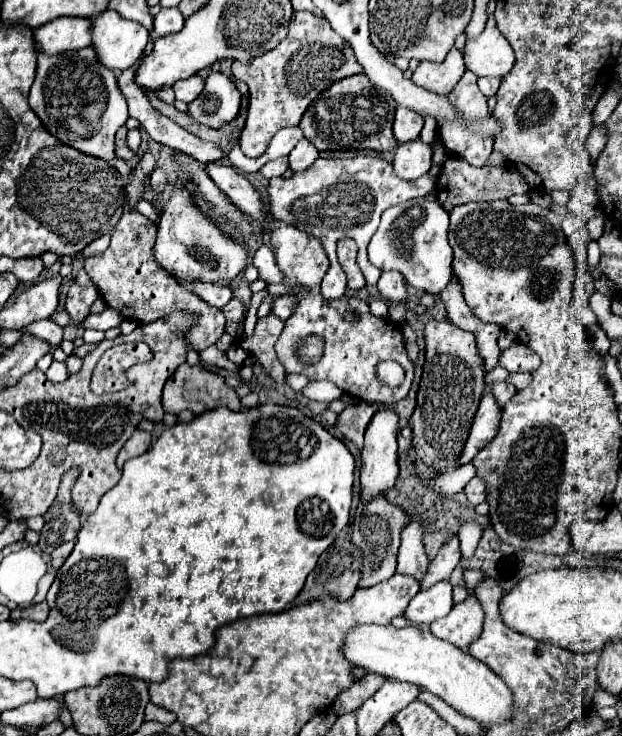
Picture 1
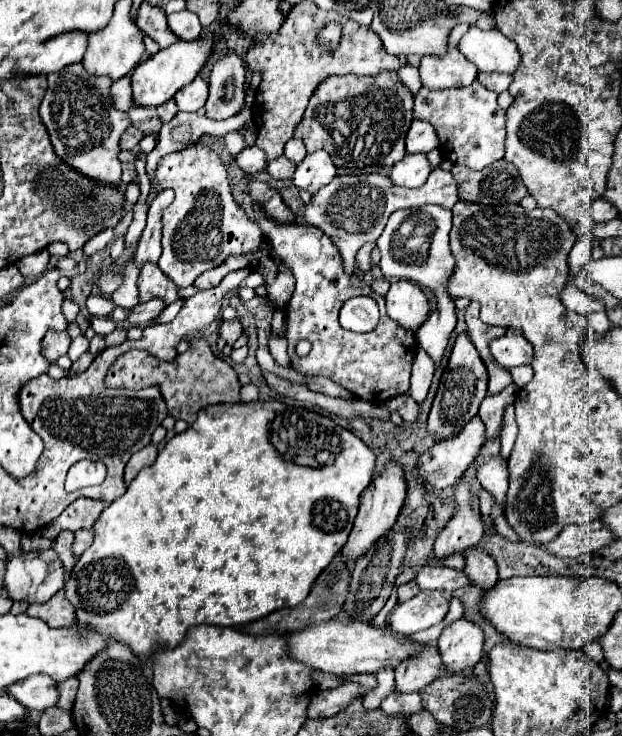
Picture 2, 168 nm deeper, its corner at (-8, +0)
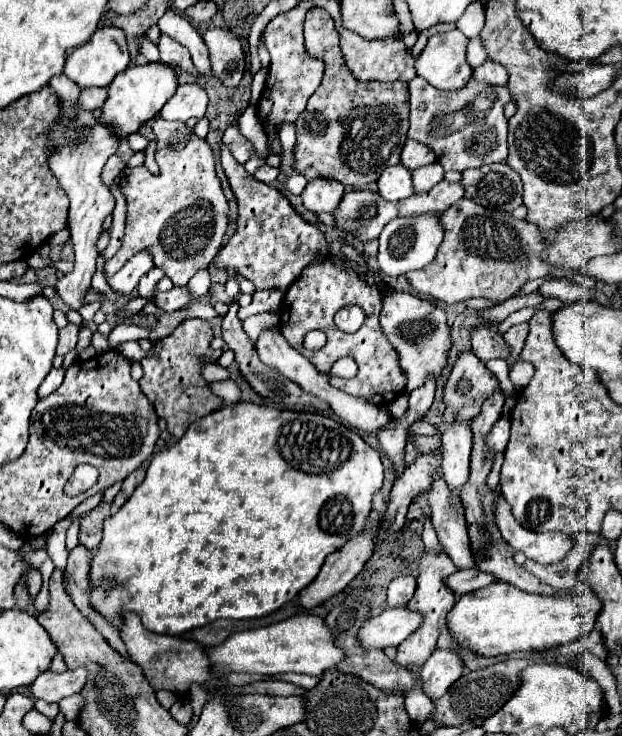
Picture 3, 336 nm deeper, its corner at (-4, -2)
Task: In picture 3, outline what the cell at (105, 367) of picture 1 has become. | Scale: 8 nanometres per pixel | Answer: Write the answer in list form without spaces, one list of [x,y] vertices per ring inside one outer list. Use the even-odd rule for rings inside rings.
[[[188,319],[170,337],[156,341],[154,353],[142,359],[144,377],[140,379],[140,389],[152,401],[158,417],[164,417],[168,421],[168,433],[176,441],[196,419],[220,409],[224,403],[210,391],[208,383],[202,379],[204,361],[200,361],[200,357],[206,355],[206,363],[216,363],[220,357],[220,351],[210,349],[210,341],[212,329],[208,321]]]

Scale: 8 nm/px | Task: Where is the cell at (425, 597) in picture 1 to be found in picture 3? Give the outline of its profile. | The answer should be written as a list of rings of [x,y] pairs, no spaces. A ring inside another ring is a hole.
[[[384,609],[370,617],[358,631],[358,643],[364,649],[386,649],[398,647],[416,627],[422,623],[422,615],[416,611]]]

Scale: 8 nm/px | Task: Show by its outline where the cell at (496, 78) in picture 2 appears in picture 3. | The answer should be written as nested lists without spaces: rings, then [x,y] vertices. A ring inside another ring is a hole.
[[[486,61],[480,67],[474,69],[474,79],[484,81],[488,85],[506,85],[508,83],[508,73],[500,63]]]

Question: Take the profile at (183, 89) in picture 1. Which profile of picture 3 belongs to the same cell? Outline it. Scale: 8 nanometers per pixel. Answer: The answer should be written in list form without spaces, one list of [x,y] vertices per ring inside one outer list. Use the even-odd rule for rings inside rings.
[[[186,83],[176,89],[172,99],[162,107],[160,117],[166,121],[188,121],[190,117],[202,119],[206,113],[208,97],[198,83]]]

